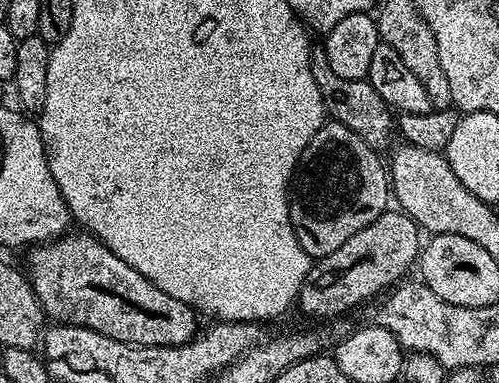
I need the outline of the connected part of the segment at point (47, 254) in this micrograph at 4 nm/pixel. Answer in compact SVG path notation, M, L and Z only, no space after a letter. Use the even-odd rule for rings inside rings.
M78 232L82 234L67 233L61 238L56 238L48 242L35 245L34 250L30 254L30 270L28 269L28 277L30 287L34 289L34 295L40 300L45 317L53 320L58 324L69 324L71 326L86 326L89 330L100 332L104 336L108 336L112 340L120 340L121 342L130 342L134 346L183 346L185 342L193 342L199 333L198 328L199 315L193 306L189 306L186 302L176 300L176 296L168 296L168 292L158 290L152 284L152 280L148 280L144 276L140 276L140 272L136 272L136 268L132 268L128 264L124 264L124 260L120 260L120 256L116 256L99 238L94 237L89 232Z

